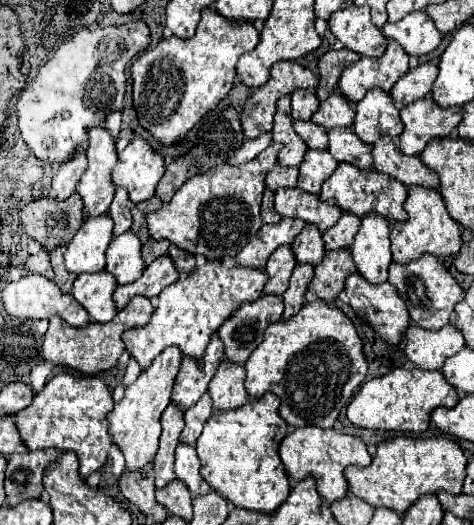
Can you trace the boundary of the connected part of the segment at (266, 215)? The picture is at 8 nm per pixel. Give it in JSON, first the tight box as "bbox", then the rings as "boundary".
{"bbox":[262,188,280,222],"boundary":[[[270,188],[264,190],[262,200],[262,220],[264,222],[280,222],[280,214],[274,210],[274,192]]]}

